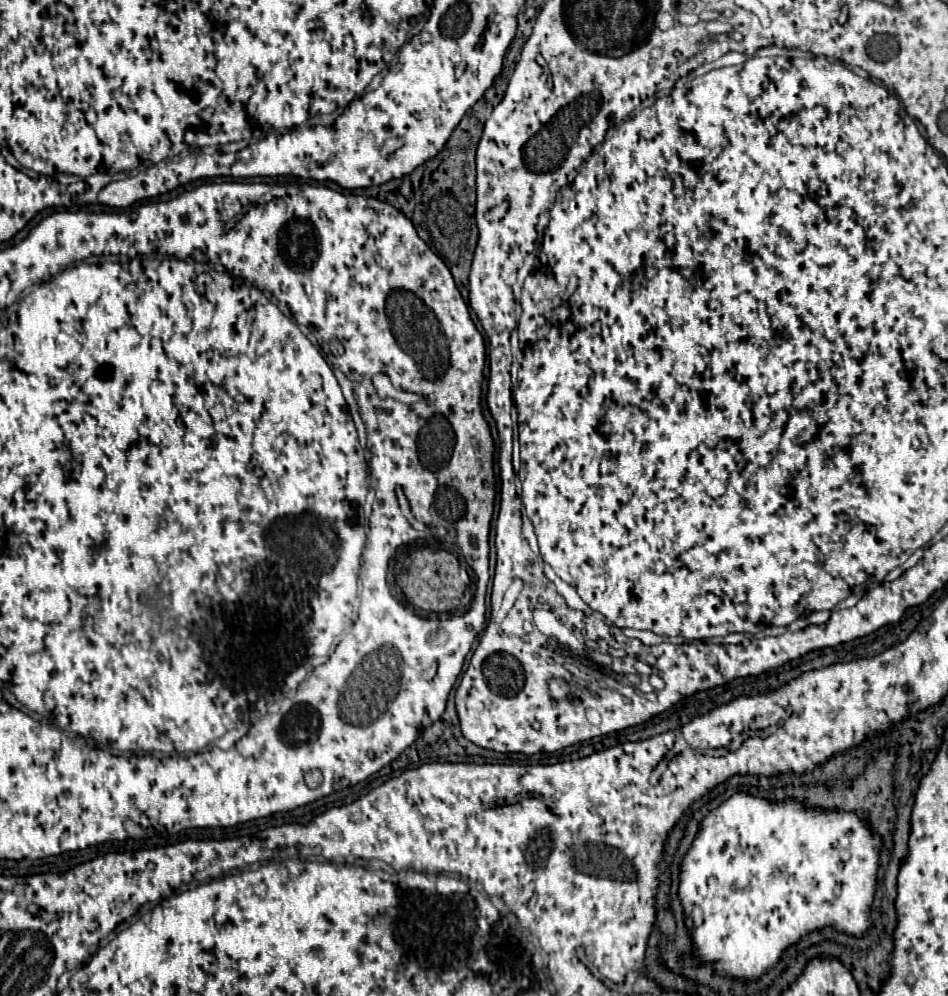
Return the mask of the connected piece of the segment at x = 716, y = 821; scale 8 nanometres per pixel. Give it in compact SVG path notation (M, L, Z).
M736 793L728 801L724 801L718 809L710 811L706 819L702 821L702 829L698 837L692 843L692 849L688 851L682 871L680 871L680 901L684 905L684 911L692 911L694 907L700 907L704 913L702 925L698 925L692 931L694 945L698 949L698 959L706 963L716 963L716 971L728 977L740 977L740 979L758 979L768 967L776 965L782 951L796 943L804 933L812 929L820 929L824 925L832 925L840 931L864 935L870 925L870 905L874 899L874 887L876 887L876 869L878 869L878 851L880 851L880 839L872 835L864 821L858 819L854 813L824 813L820 809L806 809L800 807L794 799L788 799L780 805L772 805L764 799L756 799L752 795Z

